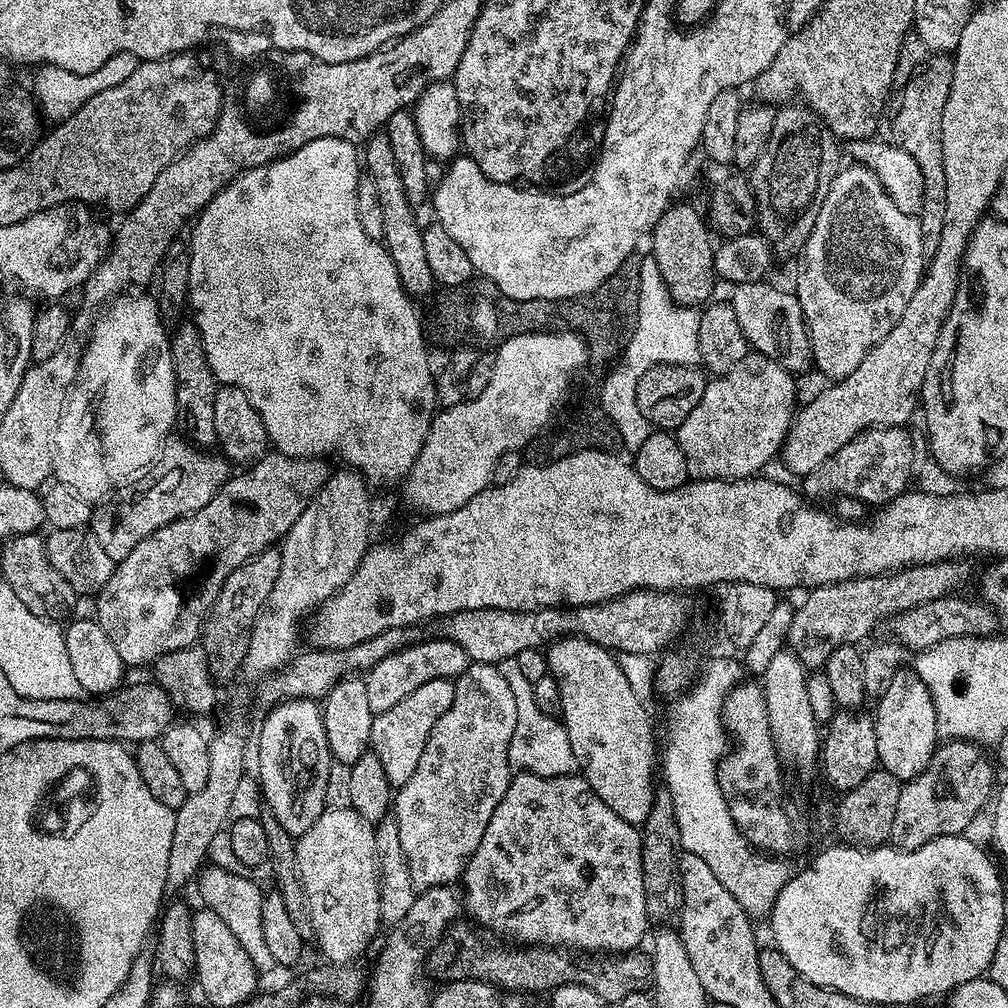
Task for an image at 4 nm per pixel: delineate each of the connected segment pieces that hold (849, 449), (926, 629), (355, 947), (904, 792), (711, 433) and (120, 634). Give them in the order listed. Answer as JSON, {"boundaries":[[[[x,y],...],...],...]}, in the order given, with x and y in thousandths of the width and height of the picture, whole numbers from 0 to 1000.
{"boundaries":[[[[864,424],[850,430],[845,437],[837,442],[815,462],[812,462],[807,468],[797,473],[796,488],[803,497],[813,498],[816,492],[833,493],[841,492],[844,496],[852,496],[858,502],[876,502],[902,483],[901,475],[905,472],[905,459],[909,456],[909,448],[905,445],[905,437],[897,430],[896,424]]],[[[954,589],[924,594],[915,601],[889,608],[881,619],[889,625],[888,634],[901,646],[914,647],[935,636],[956,631],[984,631],[991,624],[990,612],[984,602],[973,594],[956,593]]],[[[325,802],[313,813],[312,819],[293,834],[294,866],[303,884],[307,915],[310,917],[312,936],[317,939],[322,953],[336,958],[352,953],[369,933],[373,920],[378,920],[377,870],[371,847],[371,821],[350,802]]],[[[940,734],[939,736],[934,737],[932,741],[930,741],[929,747],[925,749],[925,754],[919,760],[919,764],[915,764],[915,768],[911,768],[905,774],[900,775],[900,777],[898,777],[893,783],[893,787],[891,788],[891,804],[887,807],[887,819],[883,819],[883,833],[888,840],[896,841],[898,843],[914,841],[914,839],[924,833],[930,833],[936,829],[950,829],[961,824],[959,821],[963,819],[964,813],[966,813],[967,810],[975,804],[976,797],[978,797],[979,794],[981,797],[982,791],[986,786],[986,778],[984,782],[984,762],[986,763],[986,758],[982,753],[981,747],[979,750],[976,746],[979,745],[977,745],[973,739],[966,738],[962,734]]],[[[743,351],[740,355],[736,355],[736,359],[732,359],[732,363],[728,363],[720,371],[703,376],[698,382],[698,390],[692,399],[692,403],[688,403],[688,407],[685,407],[685,411],[681,415],[681,419],[677,419],[677,423],[673,426],[673,436],[675,445],[683,459],[683,467],[688,473],[695,476],[737,476],[746,474],[751,471],[753,464],[758,464],[766,456],[766,451],[773,449],[778,442],[778,436],[782,433],[782,426],[788,416],[788,410],[791,408],[790,401],[790,381],[787,370],[783,369],[773,357],[767,357],[765,353],[756,353],[753,351]]],[[[270,446],[249,462],[243,463],[239,472],[231,471],[200,502],[200,506],[187,512],[179,512],[173,518],[153,526],[137,542],[125,550],[125,554],[112,563],[109,573],[98,585],[94,614],[99,616],[105,633],[113,637],[117,653],[128,664],[138,659],[154,660],[160,651],[181,643],[189,643],[199,634],[200,620],[210,598],[216,593],[216,585],[224,573],[236,563],[246,559],[251,552],[281,537],[282,531],[292,522],[306,497],[321,483],[327,471],[322,457],[304,452],[281,452]]]]}

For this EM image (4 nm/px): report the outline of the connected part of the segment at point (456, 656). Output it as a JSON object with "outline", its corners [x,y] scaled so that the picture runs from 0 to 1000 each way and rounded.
{"outline":[[[422,633],[416,639],[407,639],[397,647],[379,653],[364,667],[361,680],[363,692],[367,695],[367,704],[371,708],[387,704],[391,696],[399,696],[403,688],[411,688],[411,685],[415,685],[415,681],[420,681],[423,677],[451,676],[453,671],[457,671],[464,664],[465,658],[462,645],[458,645],[458,641],[439,633]]]}

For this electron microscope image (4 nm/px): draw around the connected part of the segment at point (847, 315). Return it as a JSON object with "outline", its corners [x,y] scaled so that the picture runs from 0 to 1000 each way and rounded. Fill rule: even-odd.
{"outline":[[[848,161],[842,164],[842,167],[834,166],[830,170],[812,208],[808,224],[792,254],[794,267],[790,270],[788,283],[806,342],[805,360],[825,379],[846,371],[861,349],[887,326],[903,296],[911,288],[919,260],[912,217],[895,212],[895,208],[887,204],[883,192],[879,192],[865,170]]]}

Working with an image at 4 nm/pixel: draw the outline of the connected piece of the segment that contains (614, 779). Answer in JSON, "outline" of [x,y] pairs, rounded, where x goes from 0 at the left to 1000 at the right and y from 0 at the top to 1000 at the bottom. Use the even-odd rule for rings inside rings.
{"outline":[[[557,631],[555,635],[549,635],[543,640],[543,670],[554,673],[556,684],[556,704],[555,709],[558,711],[562,728],[564,729],[566,743],[569,744],[569,751],[572,753],[574,769],[583,775],[584,780],[591,786],[593,792],[597,792],[601,796],[601,800],[605,800],[610,808],[616,810],[621,815],[630,819],[638,818],[640,812],[645,808],[647,803],[647,791],[649,789],[649,781],[647,782],[647,769],[653,766],[653,738],[651,742],[651,730],[647,727],[647,714],[643,711],[640,695],[635,694],[629,685],[625,685],[625,677],[621,677],[621,669],[617,669],[615,664],[615,656],[604,644],[593,641],[589,637],[579,635],[575,631]]]}

